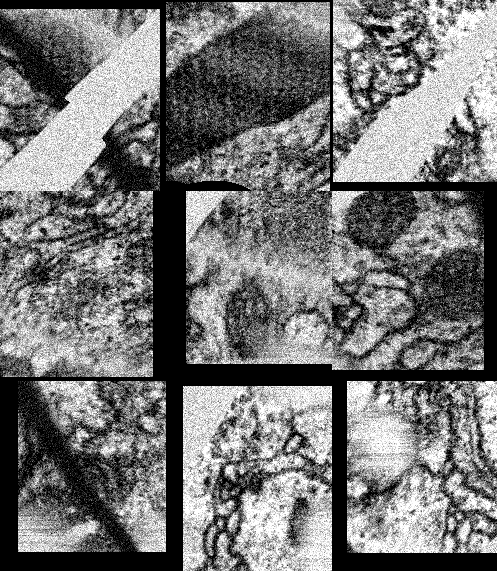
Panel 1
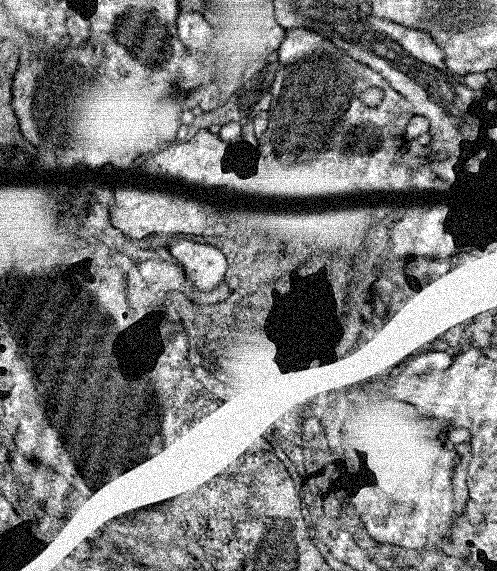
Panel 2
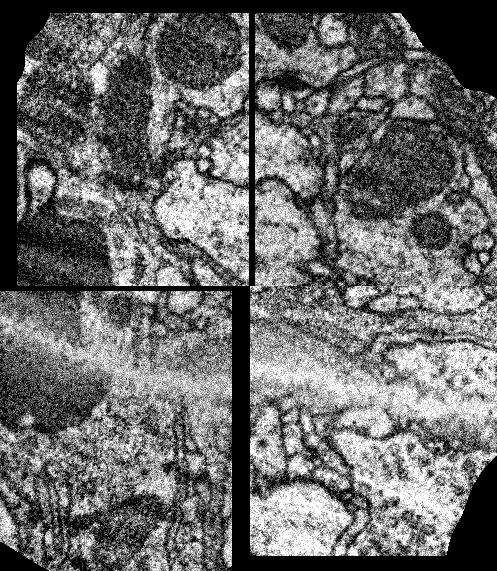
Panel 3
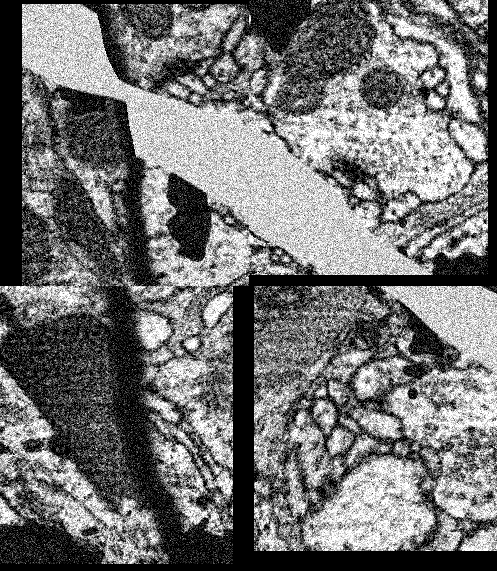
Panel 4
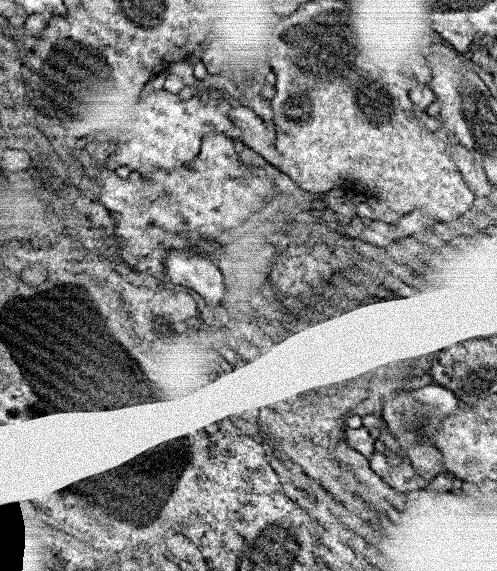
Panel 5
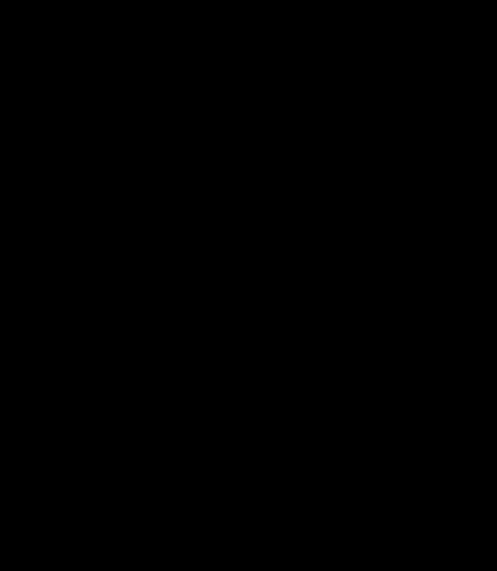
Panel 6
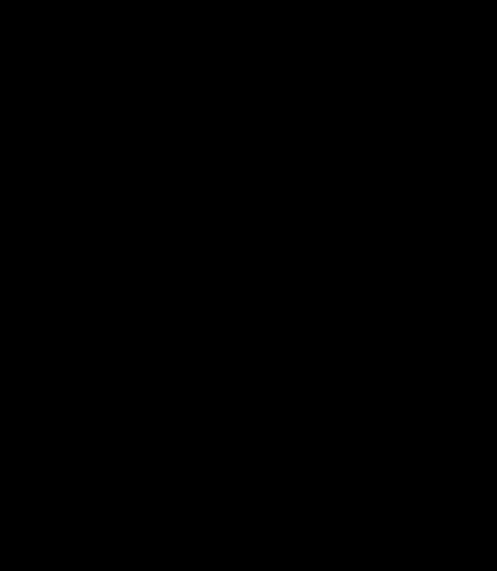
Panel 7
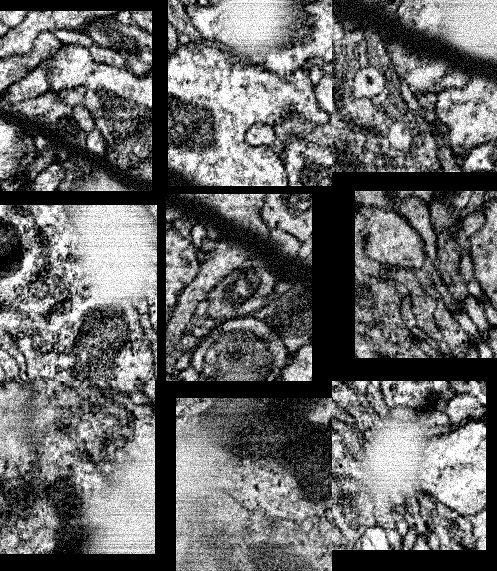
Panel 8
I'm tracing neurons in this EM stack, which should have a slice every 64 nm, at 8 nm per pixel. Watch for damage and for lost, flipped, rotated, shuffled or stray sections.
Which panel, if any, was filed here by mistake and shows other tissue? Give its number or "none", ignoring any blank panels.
none

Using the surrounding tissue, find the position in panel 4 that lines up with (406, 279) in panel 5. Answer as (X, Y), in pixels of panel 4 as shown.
(387, 303)

